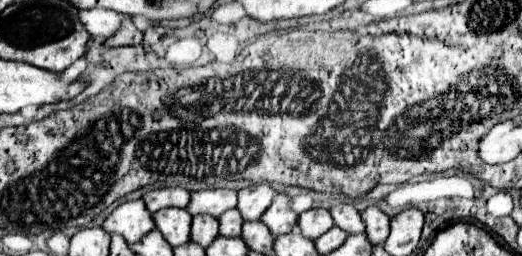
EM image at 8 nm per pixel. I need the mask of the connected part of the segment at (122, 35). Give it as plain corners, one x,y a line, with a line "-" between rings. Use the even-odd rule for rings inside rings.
125,18
121,28
105,40
105,46
107,48
115,48
115,46
133,46
133,44
139,44
143,40
143,34
135,28
133,20
131,18

